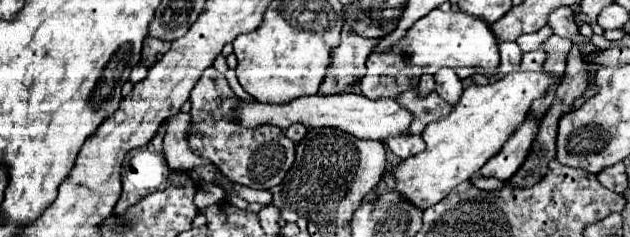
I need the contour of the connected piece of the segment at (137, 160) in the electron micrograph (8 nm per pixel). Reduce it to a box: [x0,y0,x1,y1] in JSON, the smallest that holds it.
[113,123,171,217]

